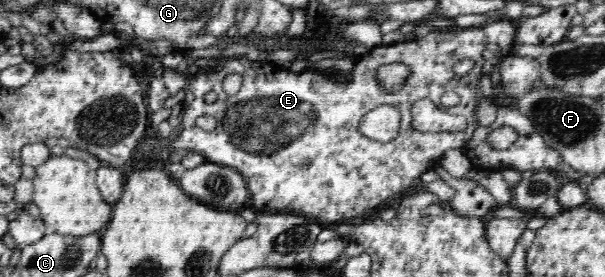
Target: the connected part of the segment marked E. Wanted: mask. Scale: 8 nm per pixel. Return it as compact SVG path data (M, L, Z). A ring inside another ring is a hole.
M479 27L452 29L441 31L433 29L423 38L415 41L407 39L394 45L379 45L356 58L352 74L353 78L346 84L335 82L332 77L319 76L313 70L302 70L300 73L277 68L277 66L262 61L249 61L247 58L230 58L221 64L218 71L203 73L193 70L189 77L187 89L193 93L193 101L183 104L183 118L177 130L173 130L166 140L153 129L151 134L140 140L134 150L135 160L147 160L155 156L155 150L164 148L169 154L177 154L181 150L189 150L203 155L207 162L225 166L236 170L247 183L250 192L249 205L259 215L262 214L292 214L302 215L324 225L345 218L355 218L365 214L367 210L383 204L387 198L399 194L404 188L409 188L416 178L424 172L435 170L441 164L444 154L451 149L466 149L467 142L476 132L478 119L476 109L480 97L479 80L483 72L485 57L483 52L487 48L488 38ZM463 58L475 60L474 67L465 75L459 76L453 71L453 65ZM402 62L412 67L412 71L405 79L405 84L399 92L390 94L384 92L377 81L377 66ZM237 72L241 74L243 86L237 94L229 95L223 90L226 76ZM451 91L459 95L460 102L447 108L449 114L464 116L466 127L455 133L441 131L438 133L422 133L411 125L411 106L416 99L432 99L438 101L445 92ZM215 92L217 100L207 103L203 95ZM379 104L393 104L400 110L401 120L399 134L388 143L382 143L367 138L358 129L358 122L364 114L371 112ZM199 116L214 116L218 122L217 128L211 131L201 129L195 123Z

